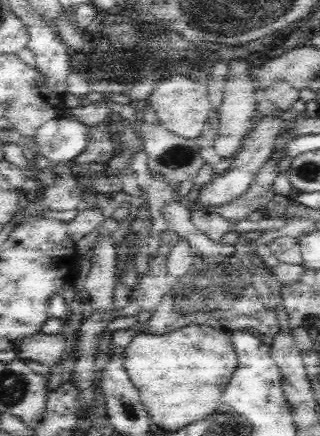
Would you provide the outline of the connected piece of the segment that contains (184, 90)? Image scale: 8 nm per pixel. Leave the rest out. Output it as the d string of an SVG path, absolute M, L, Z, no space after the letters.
M173 75L155 88L148 102L150 108L154 108L159 123L176 136L195 139L202 132L211 110L207 86L184 75Z

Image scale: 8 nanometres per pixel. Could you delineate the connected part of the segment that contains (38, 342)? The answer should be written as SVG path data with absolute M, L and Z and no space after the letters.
M62 332L58 334L38 333L20 342L16 350L20 359L40 362L46 366L54 366L62 360L66 341Z

